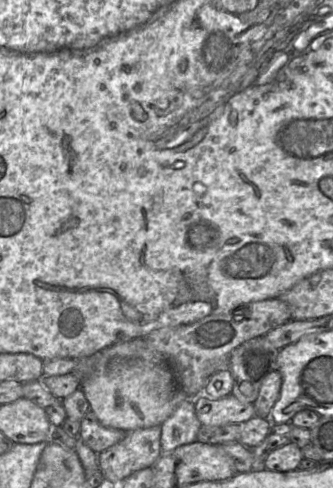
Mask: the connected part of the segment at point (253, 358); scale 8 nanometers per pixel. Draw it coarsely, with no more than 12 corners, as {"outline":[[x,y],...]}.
{"outline":[[261,336],[236,347],[230,395],[253,404],[263,380],[277,371],[279,350]]}

